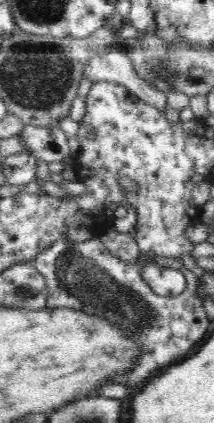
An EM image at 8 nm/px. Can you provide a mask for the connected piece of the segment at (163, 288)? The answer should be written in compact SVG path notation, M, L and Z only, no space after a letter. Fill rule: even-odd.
M155 262L145 263L141 267L143 280L161 296L181 294L186 287L186 278L181 271L167 270Z

